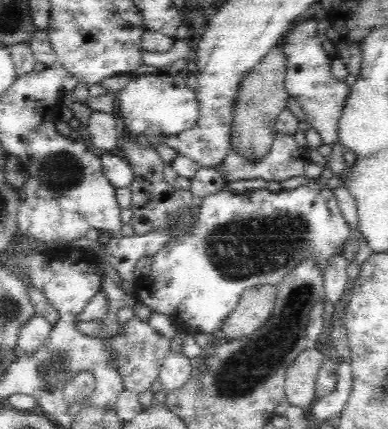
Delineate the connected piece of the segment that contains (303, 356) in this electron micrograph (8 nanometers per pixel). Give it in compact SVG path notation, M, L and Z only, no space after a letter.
M316 345L304 349L288 367L285 389L286 401L303 409L308 409L317 398L315 395L316 377L325 352Z

